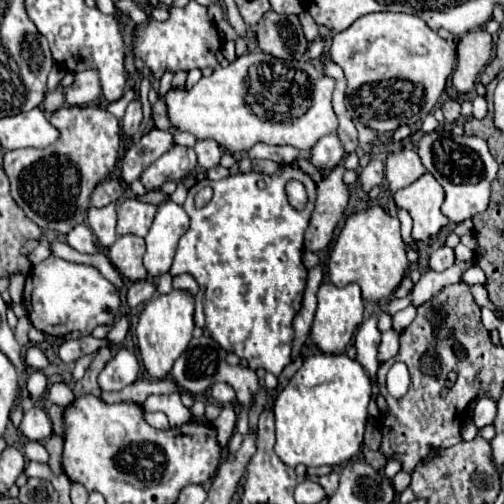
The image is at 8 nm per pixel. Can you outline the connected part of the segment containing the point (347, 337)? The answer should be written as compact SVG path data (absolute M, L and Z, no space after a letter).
M322 282L318 290L318 310L312 322L310 338L312 342L326 354L338 354L344 352L348 342L352 340L356 328L364 320L364 304L360 296L360 286L358 284L348 284L344 288L336 288L330 282Z

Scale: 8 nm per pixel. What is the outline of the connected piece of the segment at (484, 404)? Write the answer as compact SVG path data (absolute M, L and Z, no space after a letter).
M480 398L476 408L474 408L474 424L476 428L484 428L488 424L492 424L496 418L496 402L490 398Z

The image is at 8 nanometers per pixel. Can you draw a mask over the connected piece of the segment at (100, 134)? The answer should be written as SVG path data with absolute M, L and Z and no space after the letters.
M64 106L50 116L50 122L60 130L60 138L48 148L22 148L4 154L4 170L10 178L12 198L24 210L24 214L34 220L42 230L54 230L68 234L74 226L82 224L86 210L90 208L90 194L96 184L112 176L120 150L120 124L118 120L96 106Z

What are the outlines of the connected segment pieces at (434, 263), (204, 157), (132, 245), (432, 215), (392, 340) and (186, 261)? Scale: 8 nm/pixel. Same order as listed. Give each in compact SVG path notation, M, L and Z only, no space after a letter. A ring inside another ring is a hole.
M442 246L442 248L438 248L436 252L430 254L430 268L436 270L436 272L442 272L442 270L450 268L454 264L454 260L456 260L454 250L448 248L448 246Z
M198 140L196 146L194 146L194 150L198 154L200 168L210 170L210 168L216 168L218 166L220 156L222 156L222 150L220 150L220 146L214 140Z
M126 234L126 236L118 236L114 246L108 250L108 258L124 278L136 282L148 276L148 272L142 266L144 250L146 250L144 238Z
M424 174L410 186L398 190L394 194L394 202L398 208L404 208L410 212L414 222L412 238L416 242L428 240L450 222L440 212L440 206L444 202L444 188L436 182L432 174Z
M388 330L382 334L382 342L380 342L380 362L386 362L396 354L398 354L398 332Z
M282 164L280 170L272 176L262 174L262 172L246 172L246 174L222 178L218 182L214 180L196 182L188 190L186 212L190 216L190 228L180 238L170 274L178 276L182 272L188 272L198 280L198 284L206 288L204 290L204 312L206 312L206 328L210 336L226 352L234 352L240 358L248 360L248 366L252 370L266 368L268 372L278 376L282 368L292 362L290 358L292 336L294 336L292 320L300 310L302 292L306 286L306 268L302 264L304 230L308 228L310 214L314 210L314 200L316 200L316 184L296 164ZM260 178L266 182L264 190L256 186ZM292 178L298 178L308 188L308 206L300 212L288 204L288 198L284 198L284 186ZM204 186L210 186L214 190L214 196L206 206L196 208L194 196Z

